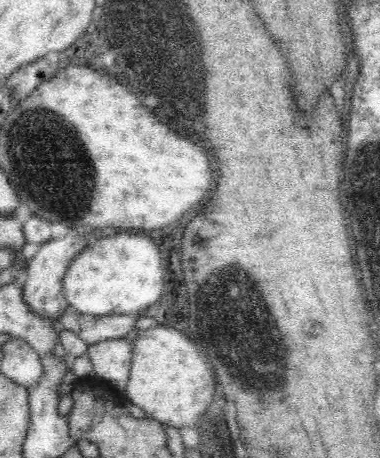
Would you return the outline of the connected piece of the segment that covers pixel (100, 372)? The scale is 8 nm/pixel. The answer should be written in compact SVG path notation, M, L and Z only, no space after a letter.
M129 337L104 340L87 349L95 378L103 379L124 392L132 362L133 342Z

